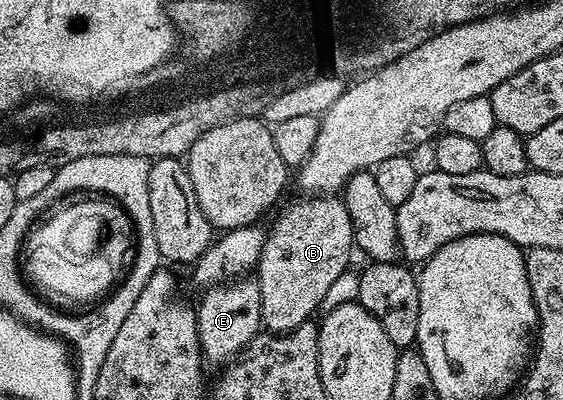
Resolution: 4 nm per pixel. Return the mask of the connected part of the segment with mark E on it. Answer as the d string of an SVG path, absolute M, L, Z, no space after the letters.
M241 276L235 280L238 282L233 281L225 280L216 286L208 287L202 293L205 295L202 296L201 303L196 303L195 306L201 357L206 363L225 364L236 359L262 329L261 301L256 277Z

